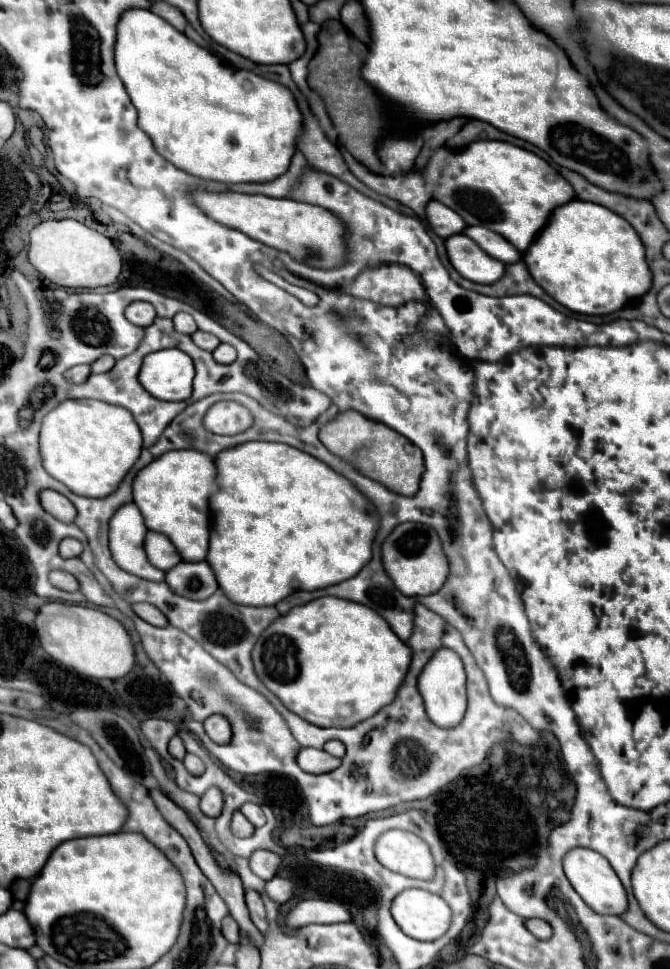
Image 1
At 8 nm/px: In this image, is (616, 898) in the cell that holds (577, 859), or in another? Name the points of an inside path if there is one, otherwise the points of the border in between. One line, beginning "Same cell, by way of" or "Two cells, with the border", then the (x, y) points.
Same cell, by way of (590, 872), (614, 893)

